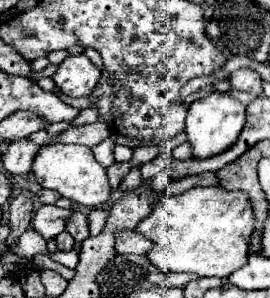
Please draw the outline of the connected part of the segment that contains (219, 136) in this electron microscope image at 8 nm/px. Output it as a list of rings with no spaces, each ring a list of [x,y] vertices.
[[[214,92],[202,100],[196,100],[186,118],[186,136],[188,144],[192,148],[194,160],[206,160],[212,158],[236,144],[242,128],[244,128],[244,104],[230,98],[226,92]]]

